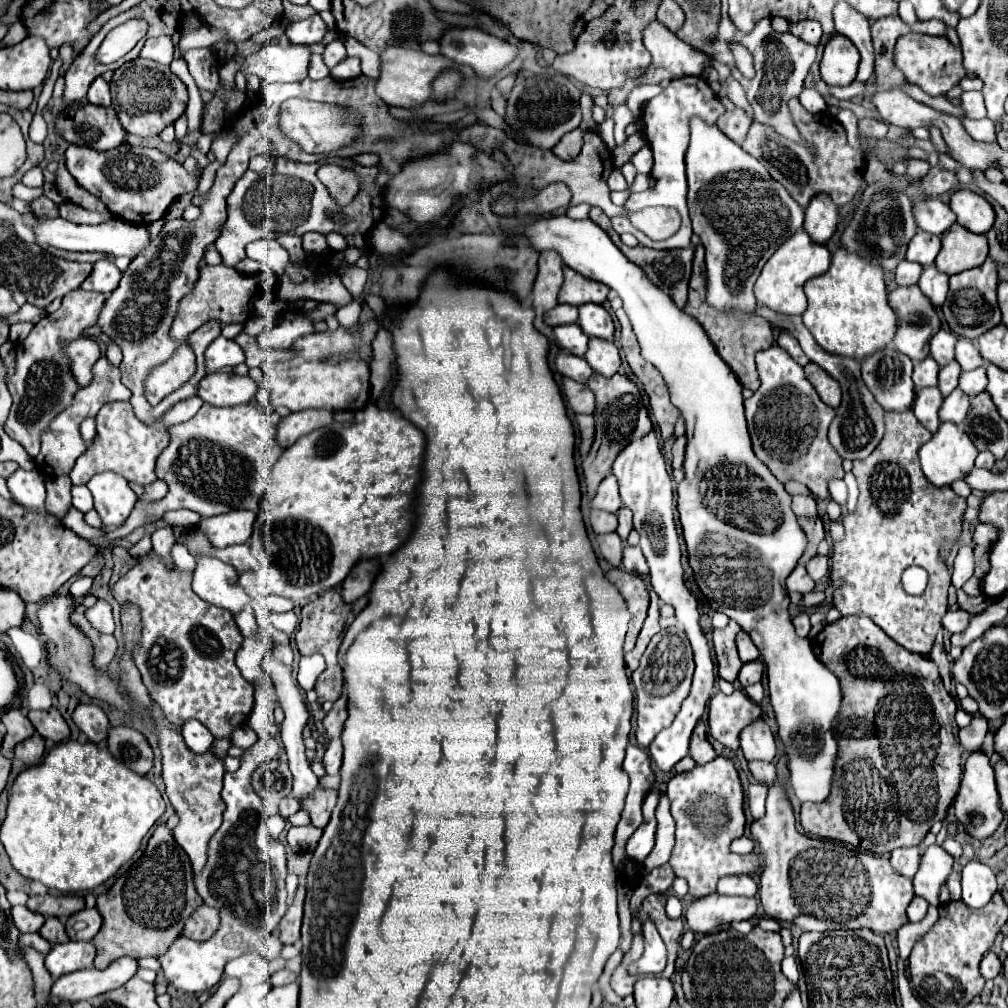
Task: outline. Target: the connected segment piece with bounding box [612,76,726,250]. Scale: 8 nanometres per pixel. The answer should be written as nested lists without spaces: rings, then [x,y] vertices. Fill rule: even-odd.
[[[688,76],[688,78],[678,78],[678,80],[672,80],[668,84],[668,88],[662,90],[662,94],[654,96],[646,106],[644,106],[644,112],[642,112],[642,128],[644,128],[644,136],[654,152],[654,168],[650,172],[650,188],[644,190],[644,192],[638,192],[638,194],[630,194],[628,202],[626,202],[626,208],[630,212],[634,210],[642,210],[646,206],[672,206],[680,212],[682,216],[682,226],[680,230],[670,236],[668,240],[664,242],[652,242],[648,240],[646,234],[638,232],[630,220],[626,218],[612,218],[612,226],[618,234],[622,232],[630,232],[638,238],[638,242],[642,246],[648,246],[648,248],[656,248],[656,250],[668,250],[668,248],[686,248],[690,246],[690,238],[692,238],[692,224],[690,224],[690,216],[688,216],[688,208],[686,208],[686,192],[688,192],[688,186],[686,186],[686,176],[684,176],[684,154],[686,154],[686,148],[688,148],[688,142],[690,142],[690,118],[692,116],[700,116],[706,124],[716,124],[716,120],[726,112],[726,108],[722,106],[722,102],[716,98],[716,94],[712,92],[712,88],[708,86],[708,82],[704,78],[698,78],[698,76]]]

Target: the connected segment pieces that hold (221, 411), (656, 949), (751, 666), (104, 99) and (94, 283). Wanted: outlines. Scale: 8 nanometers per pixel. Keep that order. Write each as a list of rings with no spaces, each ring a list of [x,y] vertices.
[[[204,404],[194,418],[170,428],[170,446],[156,460],[156,476],[168,484],[168,494],[154,504],[138,504],[128,516],[118,532],[118,538],[130,534],[134,528],[144,526],[150,516],[160,520],[164,512],[188,508],[198,512],[202,518],[216,516],[222,512],[246,508],[258,510],[264,494],[262,462],[248,460],[242,454],[242,442],[246,440],[248,414],[256,414],[256,408],[250,404],[240,404],[234,408],[218,408]]]
[[[650,920],[644,924],[644,940],[646,940],[646,948],[640,960],[636,960],[634,964],[628,966],[630,974],[660,974],[666,966],[666,946],[658,934],[658,930],[654,928],[654,924],[650,924]]]
[[[752,660],[752,662],[746,662],[740,670],[740,684],[746,688],[750,684],[756,684],[762,680],[762,672],[764,672],[764,662],[762,660]]]
[[[96,78],[88,90],[88,102],[94,106],[110,106],[110,90],[104,78]]]
[[[98,260],[94,264],[92,274],[80,284],[80,290],[110,294],[112,290],[116,290],[120,278],[122,278],[122,272],[114,266],[112,260]]]

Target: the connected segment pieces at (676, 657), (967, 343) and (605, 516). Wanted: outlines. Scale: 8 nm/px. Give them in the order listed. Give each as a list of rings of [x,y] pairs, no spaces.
[[[674,628],[660,630],[644,650],[640,658],[640,666],[632,672],[632,682],[636,688],[636,710],[638,710],[638,728],[636,740],[640,746],[648,746],[656,734],[668,728],[678,714],[682,702],[686,700],[692,684],[694,660],[690,650],[686,648],[686,640],[680,638]]]
[[[958,338],[956,344],[956,362],[962,366],[962,370],[974,370],[984,366],[984,358],[978,352],[978,346],[972,340]]]
[[[592,510],[590,512],[590,524],[592,524],[592,530],[596,534],[608,534],[608,532],[616,530],[618,518],[616,518],[616,514],[610,514],[604,510]]]

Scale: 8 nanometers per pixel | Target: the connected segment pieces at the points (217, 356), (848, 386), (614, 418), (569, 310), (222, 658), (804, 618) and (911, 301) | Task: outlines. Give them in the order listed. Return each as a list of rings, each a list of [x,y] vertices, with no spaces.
[[[222,334],[206,348],[206,370],[216,372],[222,366],[236,366],[244,362],[242,348],[234,342],[224,338]]]
[[[756,304],[756,310],[754,310],[758,316],[762,316],[764,320],[768,320],[770,324],[778,326],[778,328],[784,328],[788,330],[802,346],[804,354],[816,362],[820,368],[824,368],[834,380],[838,380],[838,384],[842,386],[842,404],[838,406],[836,410],[836,418],[832,420],[830,424],[830,444],[838,450],[838,454],[842,458],[848,458],[848,460],[856,460],[856,458],[866,458],[872,454],[872,450],[878,446],[878,442],[882,440],[884,436],[884,410],[882,406],[874,400],[874,396],[870,394],[870,390],[866,388],[864,380],[860,378],[860,364],[854,360],[854,358],[842,358],[842,356],[836,356],[836,354],[828,354],[826,350],[822,350],[814,336],[806,330],[806,326],[802,324],[802,318],[800,316],[788,316],[788,314],[778,314],[766,306],[760,306]]]
[[[592,374],[592,378],[588,380],[588,386],[596,394],[596,412],[594,412],[594,416],[596,416],[596,440],[592,444],[588,458],[582,462],[582,470],[584,470],[584,478],[586,478],[586,486],[588,486],[588,498],[594,498],[596,488],[608,476],[616,454],[628,442],[646,434],[652,426],[652,420],[648,416],[644,398],[640,394],[636,382],[632,382],[628,376],[614,374],[612,378],[606,378],[602,374]]]
[[[558,304],[550,312],[546,312],[546,316],[544,316],[544,322],[552,328],[560,326],[560,324],[574,324],[576,320],[578,320],[578,308],[568,306],[568,304]]]
[[[146,556],[112,586],[112,594],[120,604],[132,602],[142,612],[142,638],[134,650],[134,662],[142,672],[144,686],[148,688],[152,700],[162,708],[166,720],[174,726],[182,726],[186,720],[196,718],[212,732],[214,738],[230,738],[232,730],[246,724],[254,708],[254,686],[242,678],[234,662],[242,644],[242,634],[230,612],[200,600],[190,584],[192,572],[172,570],[164,566],[164,562]]]
[[[802,612],[802,614],[798,614],[792,622],[794,622],[794,626],[796,626],[796,634],[798,634],[800,638],[806,638],[808,632],[810,632],[810,620],[808,620],[808,614]]]
[[[902,286],[890,292],[888,302],[898,320],[894,348],[910,360],[926,358],[928,342],[940,330],[940,318],[930,300],[918,286]]]

